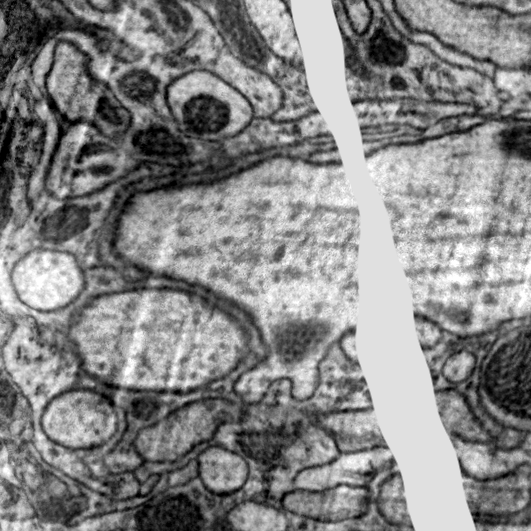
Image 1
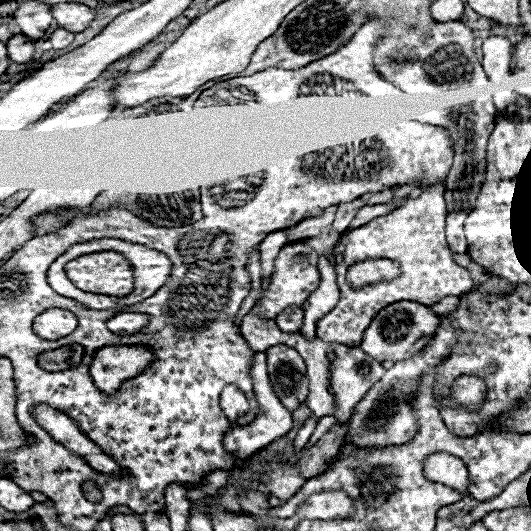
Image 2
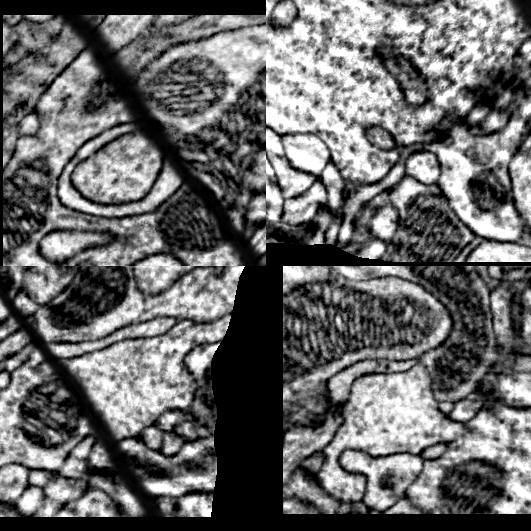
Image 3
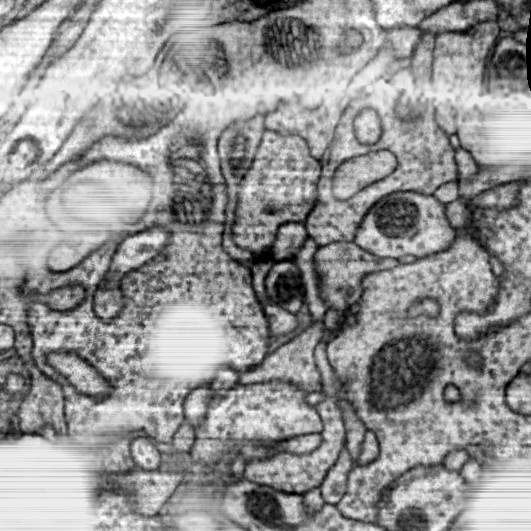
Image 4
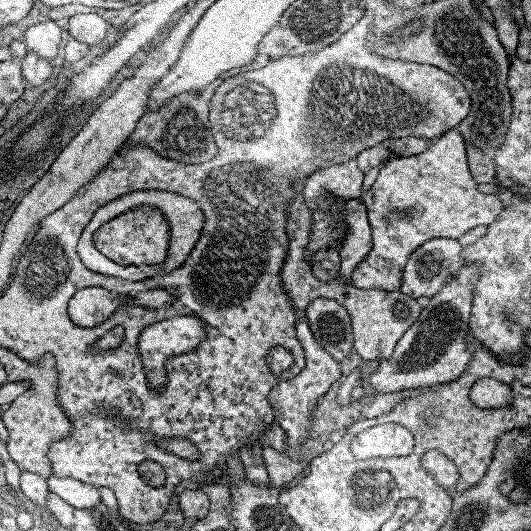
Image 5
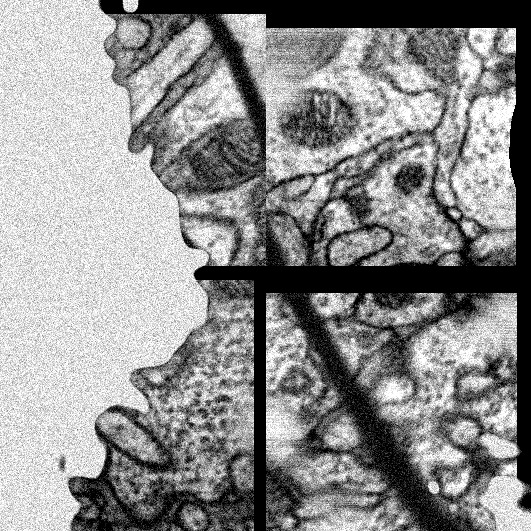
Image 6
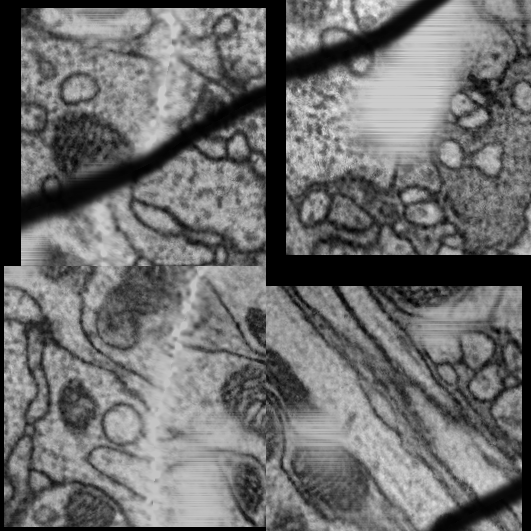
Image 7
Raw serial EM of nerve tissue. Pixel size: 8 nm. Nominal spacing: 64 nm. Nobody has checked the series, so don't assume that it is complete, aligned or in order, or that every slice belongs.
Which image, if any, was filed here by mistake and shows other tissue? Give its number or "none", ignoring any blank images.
1

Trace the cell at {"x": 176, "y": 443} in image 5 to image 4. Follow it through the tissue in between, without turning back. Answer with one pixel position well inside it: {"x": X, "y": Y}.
{"x": 84, "y": 377}

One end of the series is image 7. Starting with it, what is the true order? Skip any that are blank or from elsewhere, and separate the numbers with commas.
7, 4, 6, 2, 5, 3

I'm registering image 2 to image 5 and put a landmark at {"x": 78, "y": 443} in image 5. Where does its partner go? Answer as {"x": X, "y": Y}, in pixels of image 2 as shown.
{"x": 22, "y": 449}

